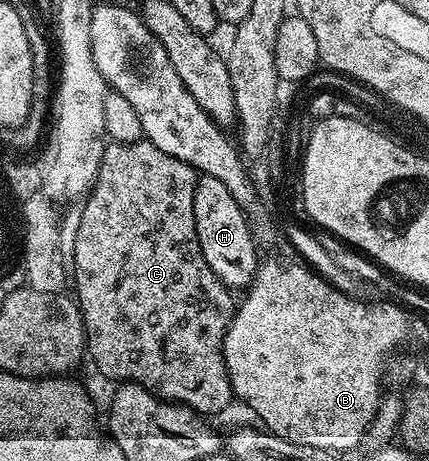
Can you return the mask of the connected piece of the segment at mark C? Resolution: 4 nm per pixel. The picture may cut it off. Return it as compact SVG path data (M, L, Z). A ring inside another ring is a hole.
M140 140L138 142L113 142L108 141L103 147L99 175L95 185L91 187L91 193L87 195L81 206L81 226L77 231L76 248L73 253L73 273L79 278L80 293L83 297L84 310L87 321L83 324L87 332L87 349L89 362L107 380L122 384L135 382L139 386L151 391L157 398L176 403L180 406L188 406L200 416L212 416L218 410L226 408L233 402L231 381L225 368L225 356L223 355L223 341L227 335L227 329L231 323L231 316L237 309L236 299L231 299L232 291L209 268L205 256L201 252L201 244L197 240L197 224L193 216L193 192L197 181L197 171L187 163L183 163L176 156L169 156L161 152L153 143Z

